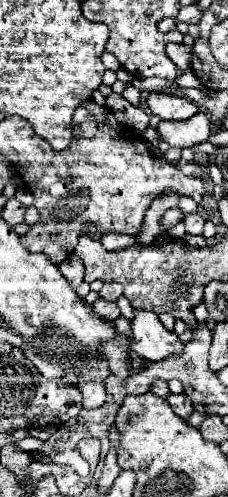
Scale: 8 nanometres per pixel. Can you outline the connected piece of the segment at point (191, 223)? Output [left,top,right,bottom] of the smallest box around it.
[183,213,205,235]

